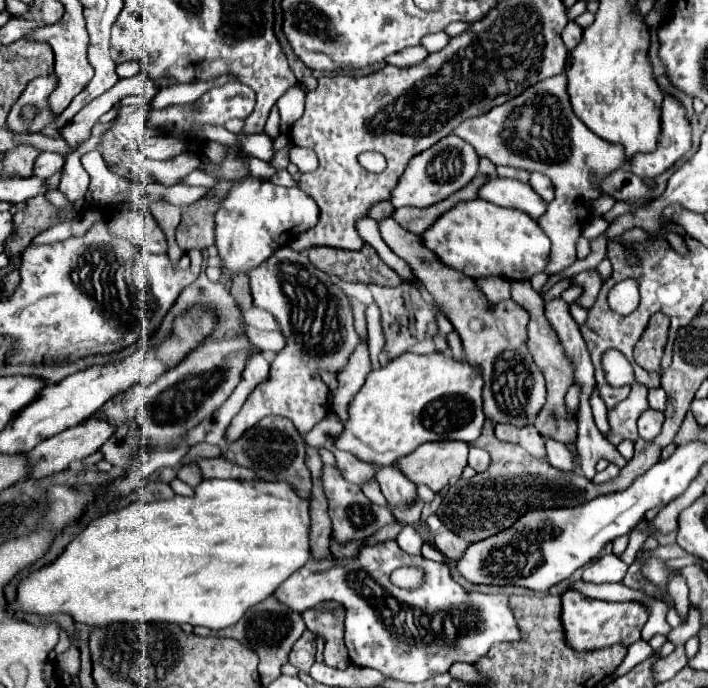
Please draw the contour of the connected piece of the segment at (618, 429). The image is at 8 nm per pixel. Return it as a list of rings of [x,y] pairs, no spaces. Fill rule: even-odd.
[[[632,384],[632,392],[622,404],[618,404],[614,410],[608,412],[608,422],[610,422],[610,434],[608,440],[618,446],[622,440],[636,440],[636,420],[638,416],[646,410],[646,394],[648,388],[642,388],[640,384]]]

